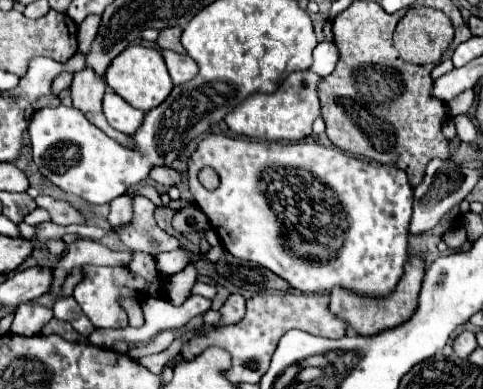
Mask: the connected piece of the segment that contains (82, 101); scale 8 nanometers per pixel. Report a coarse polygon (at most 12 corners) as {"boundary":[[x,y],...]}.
{"boundary":[[85,67],[73,75],[69,87],[73,107],[115,137],[129,143],[127,135],[105,121],[101,99],[105,81]]}

